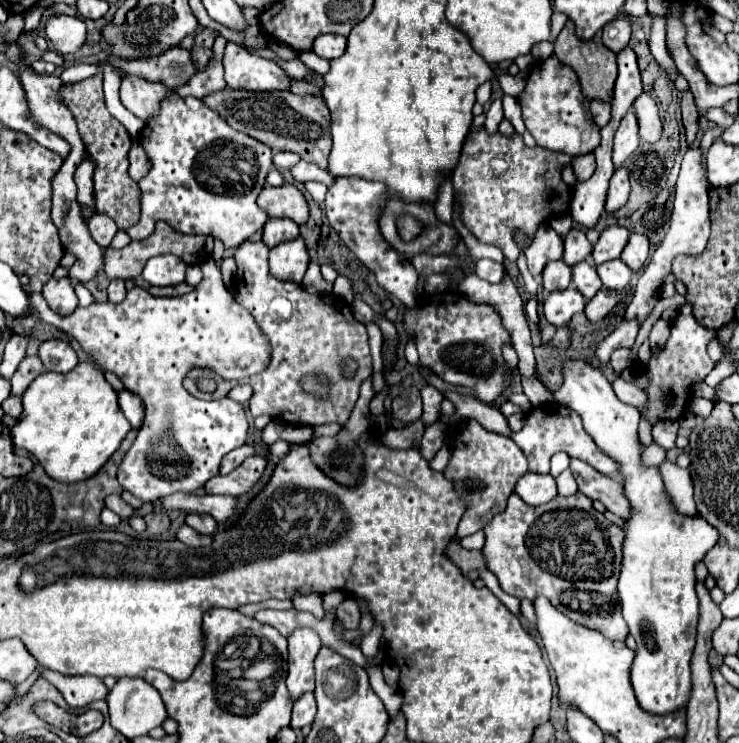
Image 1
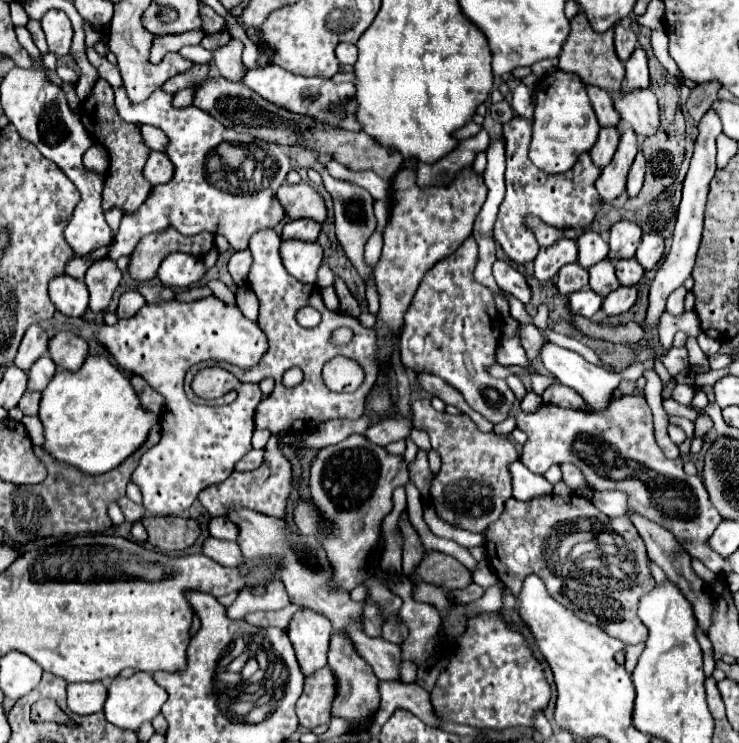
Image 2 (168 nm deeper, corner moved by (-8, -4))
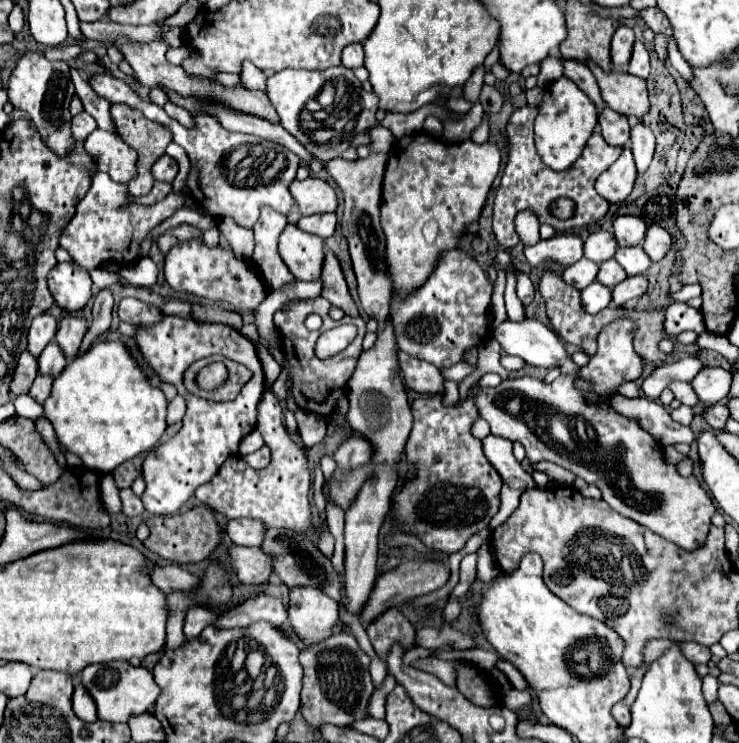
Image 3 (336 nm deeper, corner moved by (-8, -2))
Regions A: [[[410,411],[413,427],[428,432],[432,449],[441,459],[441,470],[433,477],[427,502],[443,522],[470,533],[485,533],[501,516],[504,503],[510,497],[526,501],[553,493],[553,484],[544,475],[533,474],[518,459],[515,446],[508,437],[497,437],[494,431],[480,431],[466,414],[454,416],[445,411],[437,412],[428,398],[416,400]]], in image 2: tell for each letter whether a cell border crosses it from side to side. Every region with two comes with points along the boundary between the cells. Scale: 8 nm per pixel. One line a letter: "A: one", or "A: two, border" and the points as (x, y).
A: two, border (518, 460), (516, 459), (507, 467), (511, 478), (511, 496)

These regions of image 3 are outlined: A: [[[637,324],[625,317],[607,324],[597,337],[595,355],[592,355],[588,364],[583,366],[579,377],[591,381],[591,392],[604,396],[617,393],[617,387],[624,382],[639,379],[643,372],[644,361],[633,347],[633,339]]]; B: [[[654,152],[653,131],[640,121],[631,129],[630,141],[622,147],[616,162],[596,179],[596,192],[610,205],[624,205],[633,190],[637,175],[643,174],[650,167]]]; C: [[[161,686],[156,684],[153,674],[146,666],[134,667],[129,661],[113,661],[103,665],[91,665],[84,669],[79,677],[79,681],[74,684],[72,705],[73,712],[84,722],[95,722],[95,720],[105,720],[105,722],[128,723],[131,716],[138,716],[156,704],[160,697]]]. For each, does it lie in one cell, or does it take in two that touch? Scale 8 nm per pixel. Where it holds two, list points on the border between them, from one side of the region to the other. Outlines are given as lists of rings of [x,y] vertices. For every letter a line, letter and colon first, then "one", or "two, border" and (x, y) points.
A: one
B: two, border (629, 144), (629, 150), (632, 154), (637, 174)
C: two, border (78, 681), (85, 687), (93, 699), (98, 718)

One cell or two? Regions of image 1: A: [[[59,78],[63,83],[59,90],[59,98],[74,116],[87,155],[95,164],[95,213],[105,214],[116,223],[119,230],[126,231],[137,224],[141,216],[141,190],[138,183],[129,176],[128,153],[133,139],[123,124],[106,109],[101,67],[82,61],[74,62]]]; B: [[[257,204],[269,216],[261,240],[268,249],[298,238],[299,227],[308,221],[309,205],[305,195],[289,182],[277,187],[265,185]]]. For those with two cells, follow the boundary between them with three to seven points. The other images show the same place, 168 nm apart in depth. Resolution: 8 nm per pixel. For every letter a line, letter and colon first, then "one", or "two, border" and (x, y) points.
A: two, border (100, 71), (79, 80), (63, 84)
B: two, border (269, 218), (287, 217), (298, 227)

